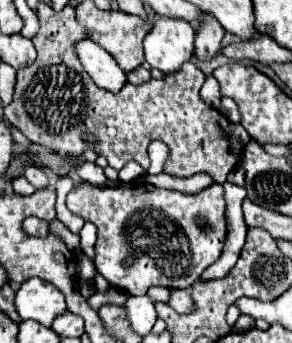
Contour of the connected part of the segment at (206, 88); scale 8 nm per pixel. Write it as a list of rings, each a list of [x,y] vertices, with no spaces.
[[[208,76],[206,78],[206,82],[204,82],[204,86],[202,86],[202,90],[200,90],[200,96],[202,96],[202,100],[206,102],[206,104],[210,104],[212,108],[220,108],[220,86],[218,86],[218,82],[216,82],[216,78],[214,76]]]

